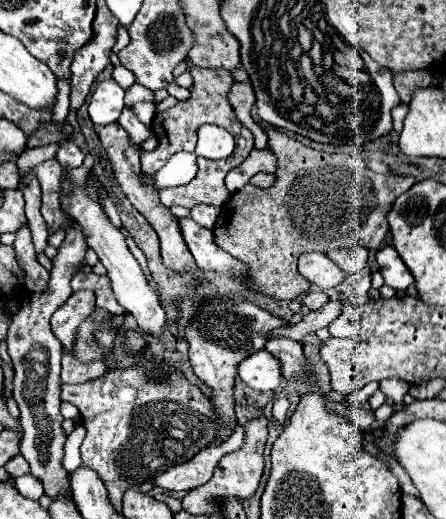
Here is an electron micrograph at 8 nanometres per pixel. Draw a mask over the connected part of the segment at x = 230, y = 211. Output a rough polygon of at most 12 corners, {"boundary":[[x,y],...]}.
{"boundary":[[273,128],[269,188],[247,184],[213,236],[247,286],[311,288],[299,254],[379,250],[417,180],[375,174]]}

